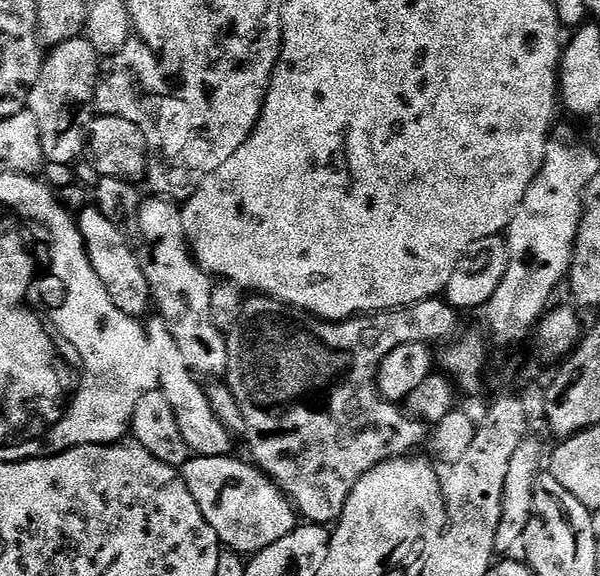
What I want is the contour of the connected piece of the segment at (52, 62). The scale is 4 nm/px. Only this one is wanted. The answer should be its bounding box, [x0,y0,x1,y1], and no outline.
[29,37,101,166]

